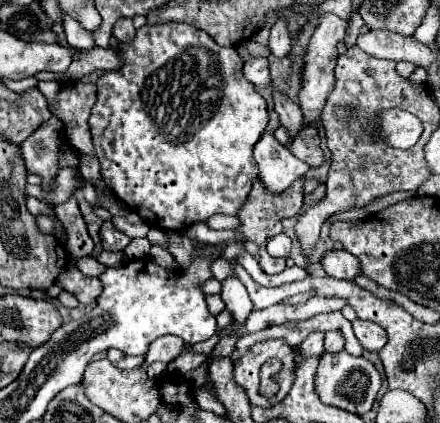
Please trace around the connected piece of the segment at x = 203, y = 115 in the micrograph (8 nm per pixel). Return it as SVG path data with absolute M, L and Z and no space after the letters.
M166 22L166 24L156 24L156 26L142 26L136 30L136 36L128 42L118 44L118 54L122 58L122 66L118 70L108 70L104 76L98 78L96 88L98 88L98 100L92 108L90 114L90 132L92 132L92 142L96 148L96 158L100 160L100 172L102 172L102 182L114 192L118 200L122 200L128 210L136 212L142 220L146 220L150 226L158 230L176 230L184 232L188 226L194 222L204 222L212 214L230 214L234 216L242 202L246 200L248 192L252 190L252 182L258 176L256 162L252 162L252 148L264 134L268 126L268 112L266 112L266 100L258 94L258 90L244 80L242 76L242 58L238 56L236 48L218 48L214 40L204 34L202 30L180 24L180 22Z

